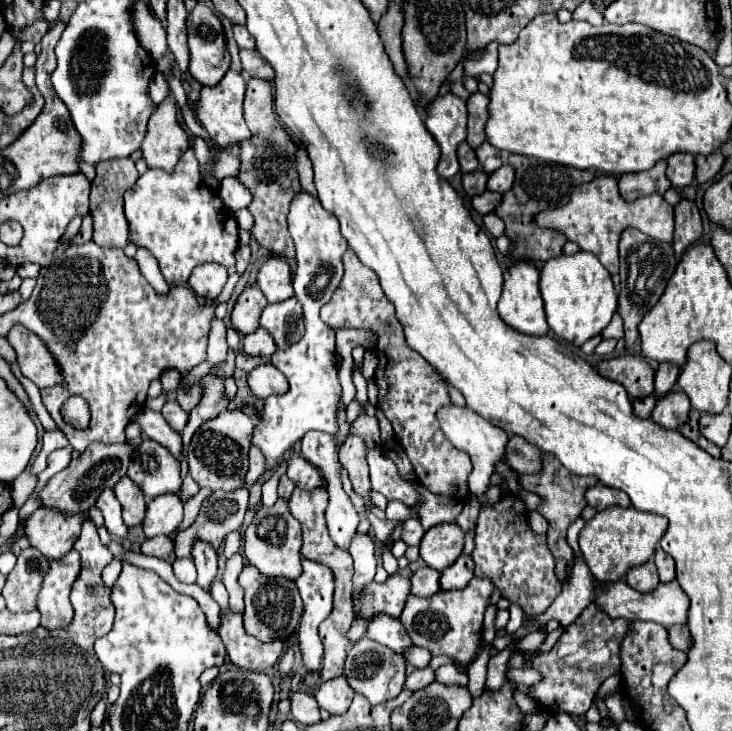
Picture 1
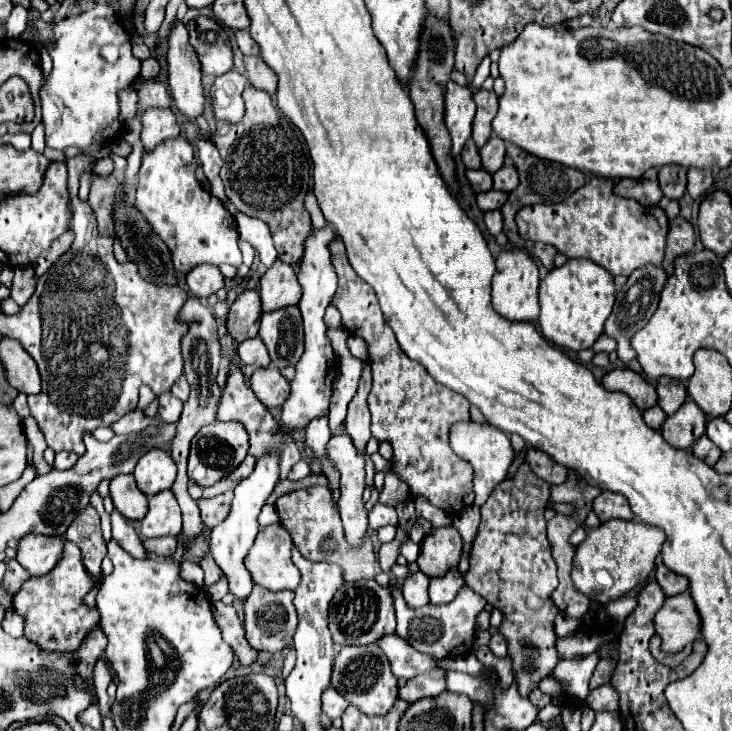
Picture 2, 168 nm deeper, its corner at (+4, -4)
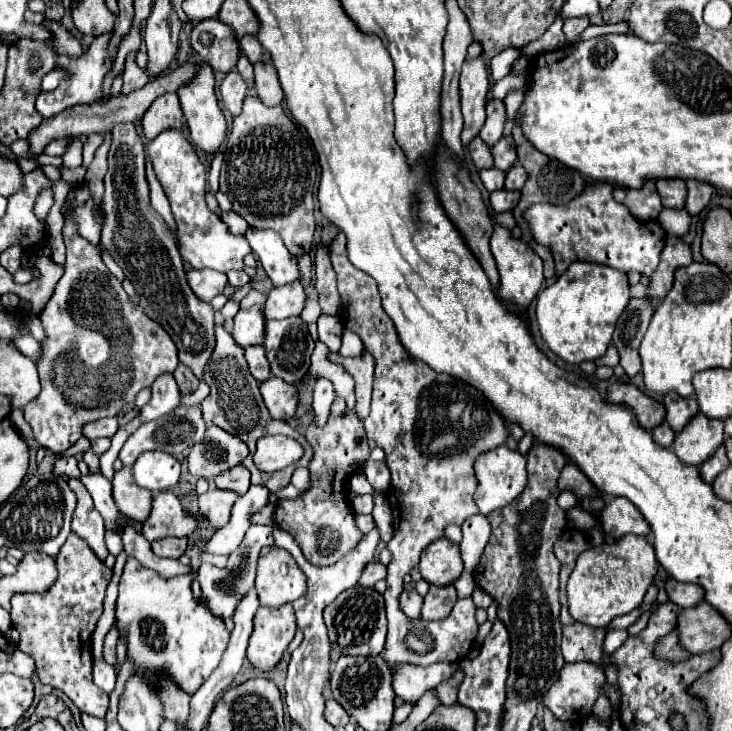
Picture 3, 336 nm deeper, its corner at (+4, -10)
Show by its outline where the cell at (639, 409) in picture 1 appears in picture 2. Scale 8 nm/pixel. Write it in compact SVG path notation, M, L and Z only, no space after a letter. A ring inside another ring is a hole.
M653 406L653 408L649 408L649 410L643 412L643 420L645 420L645 424L651 426L651 428L655 428L655 430L661 430L665 418L667 418L667 416L665 416L665 412L663 412L659 406Z

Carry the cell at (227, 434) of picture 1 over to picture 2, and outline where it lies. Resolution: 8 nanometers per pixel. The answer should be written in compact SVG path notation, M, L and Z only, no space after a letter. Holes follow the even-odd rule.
M215 420L207 428L203 428L195 440L191 440L191 454L189 454L189 478L199 486L211 486L233 472L241 460L247 456L249 450L249 436L239 422L219 422Z

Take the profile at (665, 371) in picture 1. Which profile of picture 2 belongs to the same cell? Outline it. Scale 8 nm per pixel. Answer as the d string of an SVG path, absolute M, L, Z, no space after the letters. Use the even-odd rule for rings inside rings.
M663 376L657 384L657 394L659 394L659 406L665 410L667 416L675 414L681 404L685 402L687 398L687 388L685 388L685 382L681 380L671 380L667 376Z

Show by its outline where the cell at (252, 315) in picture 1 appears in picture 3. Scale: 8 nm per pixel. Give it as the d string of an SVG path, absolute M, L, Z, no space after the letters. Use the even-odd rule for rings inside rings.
M251 290L239 302L239 312L233 318L231 336L241 348L263 342L263 330L265 330L263 306L265 306L265 294L257 290Z

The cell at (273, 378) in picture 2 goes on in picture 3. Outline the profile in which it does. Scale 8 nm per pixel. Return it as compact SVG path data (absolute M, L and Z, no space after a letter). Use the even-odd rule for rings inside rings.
M271 376L265 382L261 382L259 388L261 388L261 396L271 418L287 420L295 416L299 398L297 398L297 388L293 384L287 384L281 378Z

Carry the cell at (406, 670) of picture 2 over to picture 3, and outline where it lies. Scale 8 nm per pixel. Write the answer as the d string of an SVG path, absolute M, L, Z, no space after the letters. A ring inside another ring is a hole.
M399 664L393 666L393 690L405 702L417 702L429 688L451 678L457 670L457 664Z

